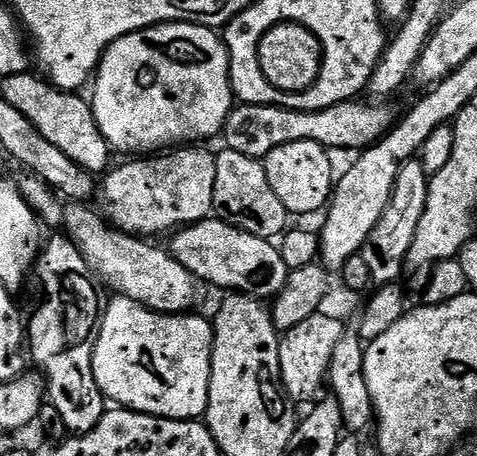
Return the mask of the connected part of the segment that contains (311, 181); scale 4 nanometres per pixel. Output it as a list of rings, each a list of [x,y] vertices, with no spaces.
[[[305,140],[304,142],[288,142],[276,150],[272,150],[264,157],[268,182],[272,182],[272,190],[280,197],[280,202],[284,202],[287,213],[294,216],[310,216],[313,212],[321,213],[329,205],[336,183],[336,171],[334,164],[330,161],[331,153],[327,149],[321,148],[316,142]]]

